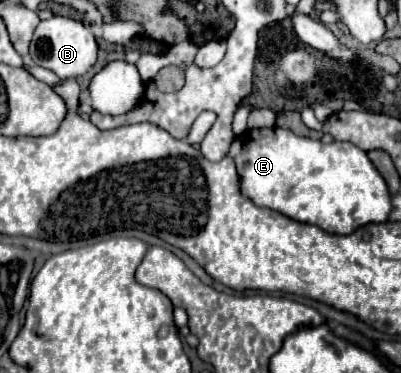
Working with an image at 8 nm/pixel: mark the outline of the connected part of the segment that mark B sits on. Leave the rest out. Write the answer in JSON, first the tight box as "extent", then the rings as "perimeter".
{"extent":[29,16,97,78],"perimeter":[[[53,16],[49,20],[39,22],[35,28],[29,54],[37,66],[43,66],[51,72],[55,72],[59,78],[77,78],[89,72],[97,62],[97,40],[91,30],[91,26],[85,26],[81,20]]]}

